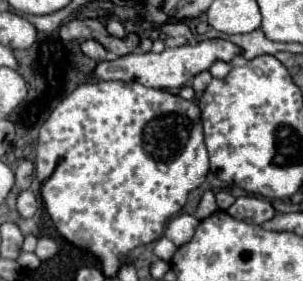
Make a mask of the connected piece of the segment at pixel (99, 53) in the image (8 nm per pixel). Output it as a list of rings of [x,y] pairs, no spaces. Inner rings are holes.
[[[86,40],[86,42],[82,42],[82,52],[84,52],[88,58],[98,60],[98,62],[106,58],[104,46],[102,46],[100,42],[96,42],[96,40]]]

